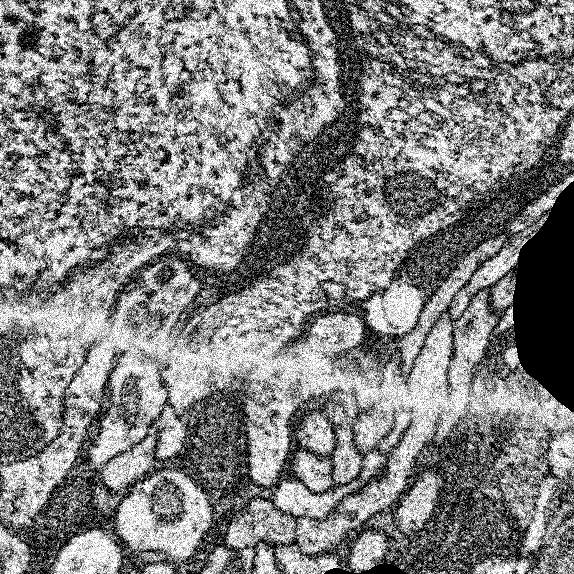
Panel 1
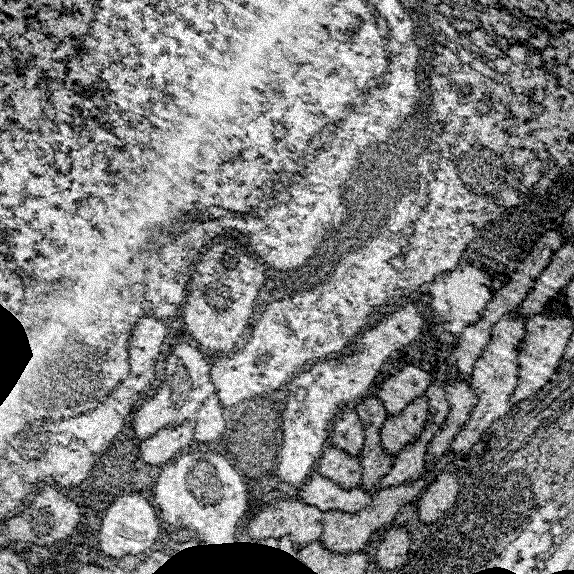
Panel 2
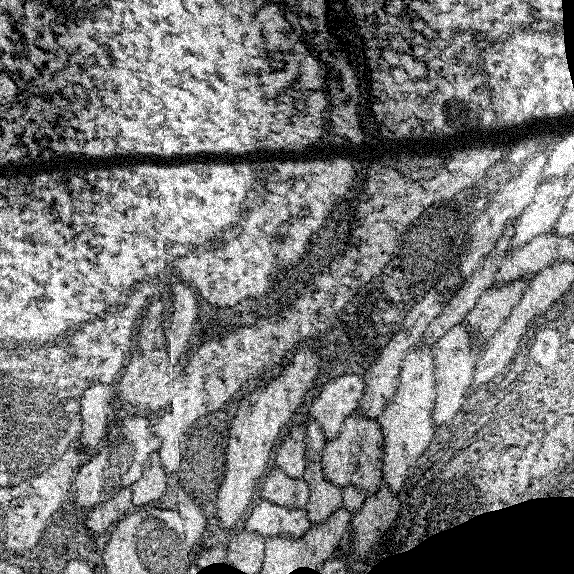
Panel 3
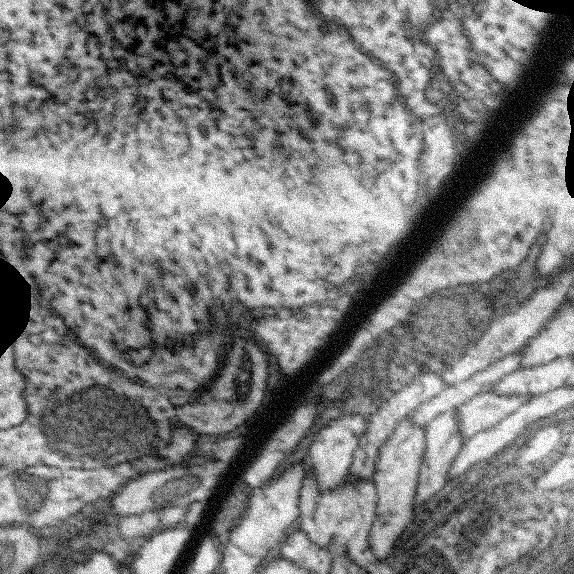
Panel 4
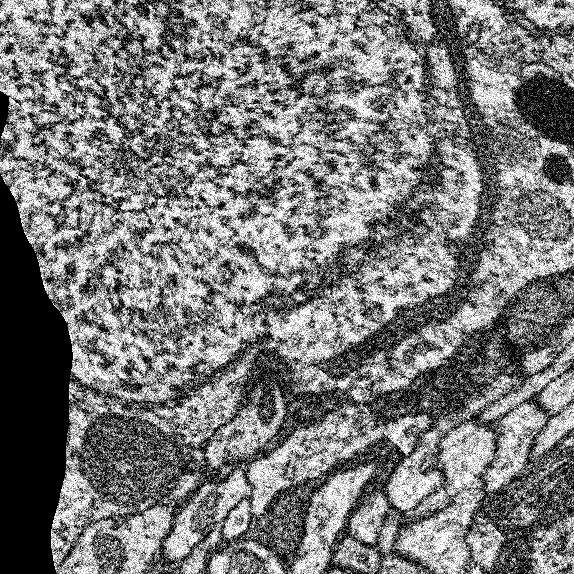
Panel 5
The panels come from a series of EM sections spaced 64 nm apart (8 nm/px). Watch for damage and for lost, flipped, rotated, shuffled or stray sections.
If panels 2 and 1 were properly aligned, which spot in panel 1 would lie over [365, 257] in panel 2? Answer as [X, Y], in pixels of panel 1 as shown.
[305, 276]

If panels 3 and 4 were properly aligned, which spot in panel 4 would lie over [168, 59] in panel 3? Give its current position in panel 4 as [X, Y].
[241, 73]

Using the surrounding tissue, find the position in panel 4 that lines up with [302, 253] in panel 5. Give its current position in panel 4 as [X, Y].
[307, 296]

